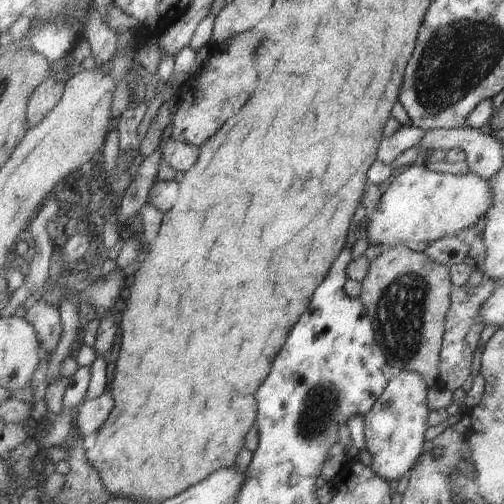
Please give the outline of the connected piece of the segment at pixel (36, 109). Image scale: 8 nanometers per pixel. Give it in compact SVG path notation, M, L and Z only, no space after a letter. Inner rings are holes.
M51 76L31 96L27 118L31 127L39 126L63 98L66 84Z

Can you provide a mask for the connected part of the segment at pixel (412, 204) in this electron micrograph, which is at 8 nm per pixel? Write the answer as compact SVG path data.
M418 160L395 175L384 188L371 220L363 222L365 236L369 245L383 246L386 251L457 236L487 216L493 206L493 196L491 182L475 172L451 174L433 171Z

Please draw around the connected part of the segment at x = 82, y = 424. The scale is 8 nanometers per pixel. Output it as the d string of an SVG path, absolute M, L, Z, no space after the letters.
M111 391L105 392L99 398L85 400L75 413L75 427L81 430L83 436L89 436L107 422L111 410L115 406L115 398Z

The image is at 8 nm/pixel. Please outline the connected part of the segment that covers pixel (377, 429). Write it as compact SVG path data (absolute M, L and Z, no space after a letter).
M398 370L389 380L381 398L375 402L374 408L362 420L365 423L364 440L372 456L372 467L381 478L389 482L403 478L425 450L431 413L427 408L428 387L419 372Z

